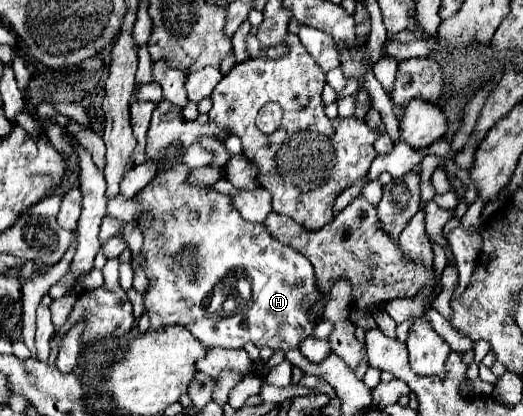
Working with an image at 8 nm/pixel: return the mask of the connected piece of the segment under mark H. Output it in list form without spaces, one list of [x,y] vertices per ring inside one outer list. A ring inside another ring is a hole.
[[[176,163],[172,169],[160,169],[134,199],[142,205],[142,217],[150,217],[144,229],[144,245],[132,265],[142,267],[150,281],[144,293],[144,311],[154,331],[184,325],[206,347],[240,349],[252,341],[260,349],[272,347],[282,351],[298,349],[300,341],[312,335],[316,321],[308,315],[324,301],[322,291],[316,287],[312,263],[302,253],[276,241],[264,225],[244,221],[238,209],[232,207],[230,195],[190,185],[190,169]],[[216,295],[222,297],[220,303],[214,303]]]

